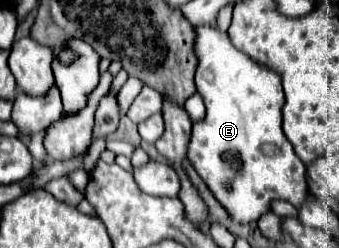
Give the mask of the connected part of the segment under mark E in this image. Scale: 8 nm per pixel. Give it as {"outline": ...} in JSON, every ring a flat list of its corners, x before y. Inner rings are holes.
{"outline":[[200,26,196,32,196,56,200,62,196,88,204,98,206,116,192,124,186,154,190,164,238,224,258,220,270,212,274,200,286,200,300,208,308,192,306,166,282,132,284,92,280,76,236,50,228,34,218,32,216,26],[269,145,276,146,278,152,266,154]]}

